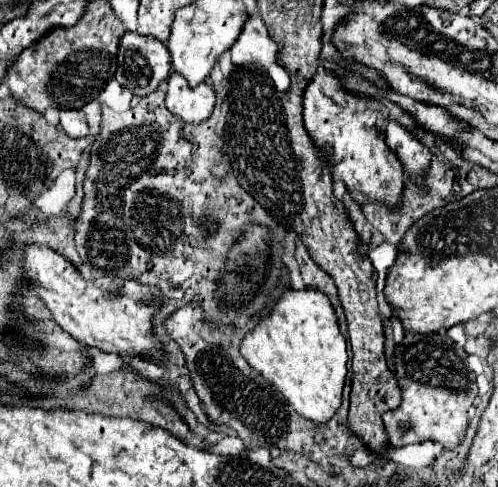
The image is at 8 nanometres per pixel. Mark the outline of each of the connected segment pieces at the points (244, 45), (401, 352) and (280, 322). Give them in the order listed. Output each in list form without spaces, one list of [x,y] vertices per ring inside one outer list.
[[[248,17],[244,31],[232,45],[230,53],[234,65],[260,65],[266,69],[278,91],[286,91],[290,87],[288,73],[278,65],[278,45],[268,35],[260,17]]]
[[[438,329],[430,335],[408,331],[396,345],[394,357],[402,403],[398,409],[382,415],[390,443],[404,447],[432,439],[440,441],[446,449],[456,447],[466,433],[468,409],[478,395],[476,373],[466,363],[468,353],[446,335],[446,329]]]
[[[302,289],[282,295],[270,317],[260,321],[240,347],[244,359],[268,379],[286,401],[308,421],[316,425],[328,423],[342,405],[346,381],[346,341],[338,329],[336,315],[326,295]]]

